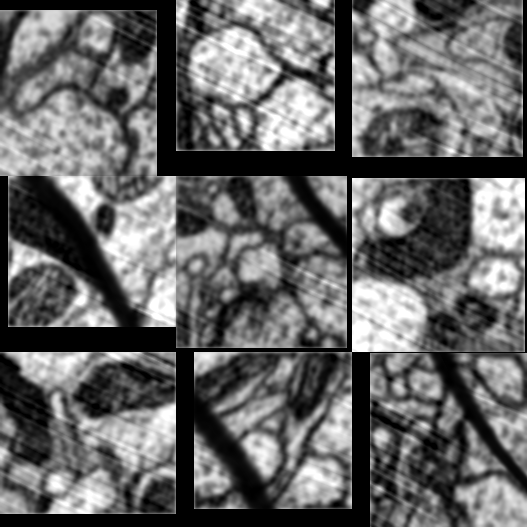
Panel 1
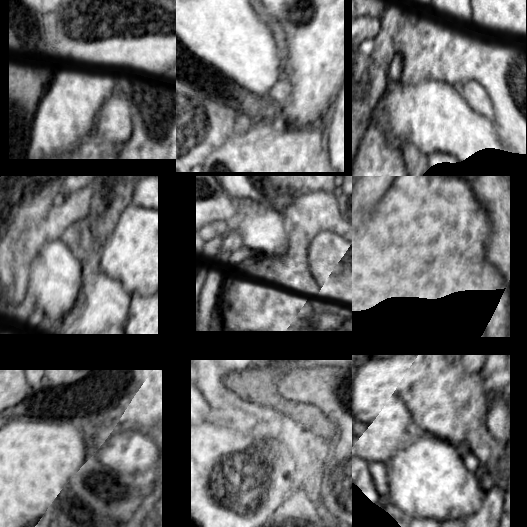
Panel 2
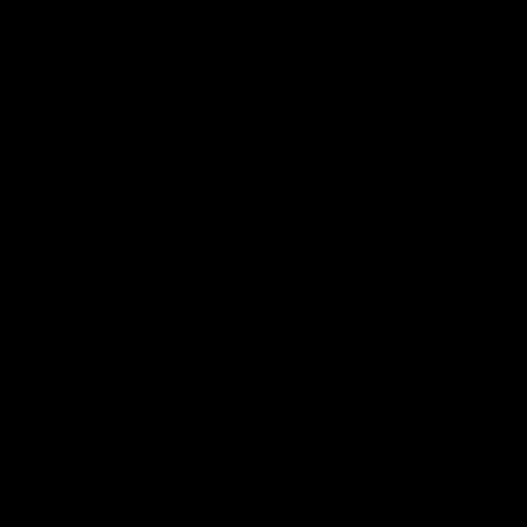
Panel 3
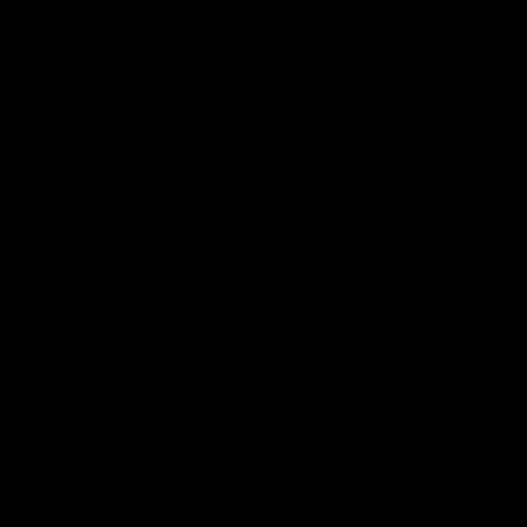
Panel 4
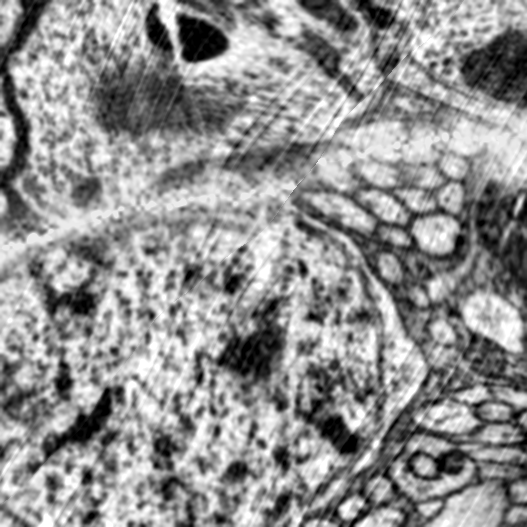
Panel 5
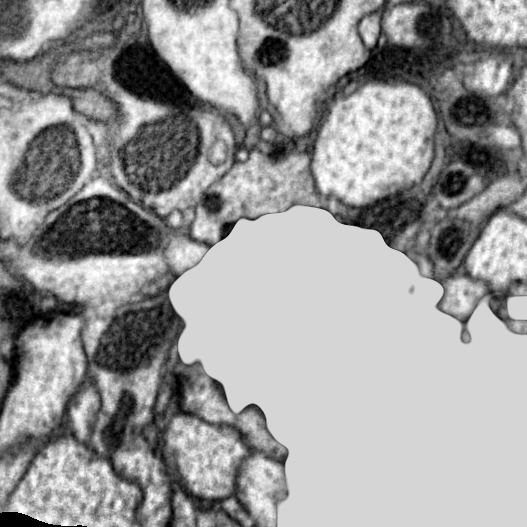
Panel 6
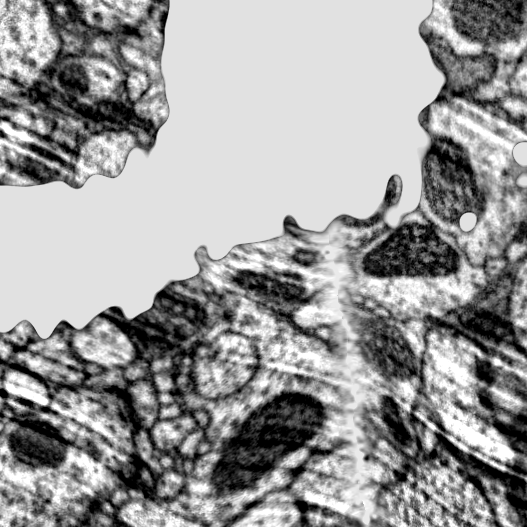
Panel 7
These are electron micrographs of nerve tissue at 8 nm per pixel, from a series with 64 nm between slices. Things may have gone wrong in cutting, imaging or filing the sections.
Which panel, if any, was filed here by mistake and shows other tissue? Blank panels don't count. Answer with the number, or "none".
5

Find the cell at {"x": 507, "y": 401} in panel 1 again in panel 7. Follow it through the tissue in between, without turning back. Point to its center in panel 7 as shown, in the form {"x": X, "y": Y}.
{"x": 25, "y": 394}

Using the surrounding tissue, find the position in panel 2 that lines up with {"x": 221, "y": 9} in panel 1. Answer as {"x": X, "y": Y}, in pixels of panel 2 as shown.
{"x": 244, "y": 312}

